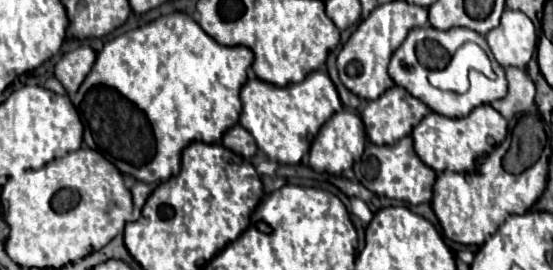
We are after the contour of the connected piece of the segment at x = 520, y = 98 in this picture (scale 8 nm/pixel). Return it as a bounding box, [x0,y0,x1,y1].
[492,67,536,119]

